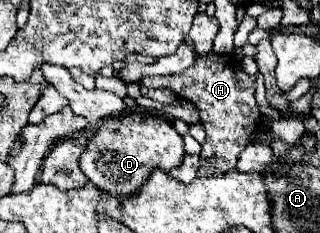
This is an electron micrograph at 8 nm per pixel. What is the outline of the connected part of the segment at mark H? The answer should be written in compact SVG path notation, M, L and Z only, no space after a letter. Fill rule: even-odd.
M208 53L196 59L196 63L184 69L180 75L168 77L146 77L142 79L144 87L166 87L172 89L180 99L190 99L200 109L200 121L206 129L206 143L200 153L200 177L222 175L228 169L236 167L238 155L252 141L254 131L260 127L260 109L254 99L254 77L244 73L236 56ZM202 109L210 119L202 119Z

